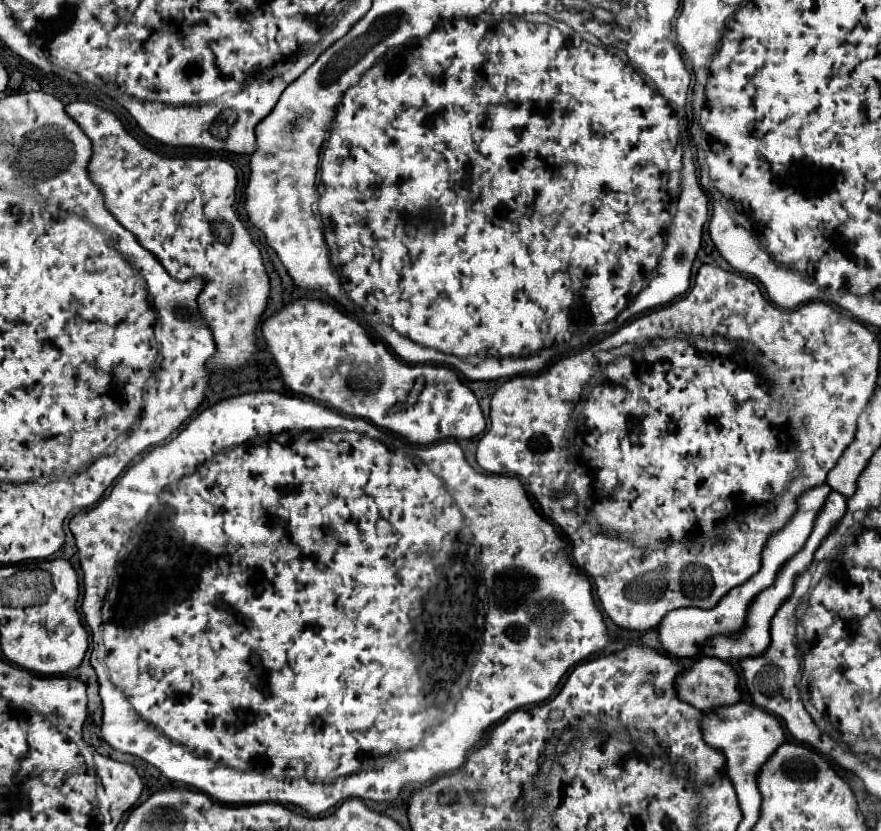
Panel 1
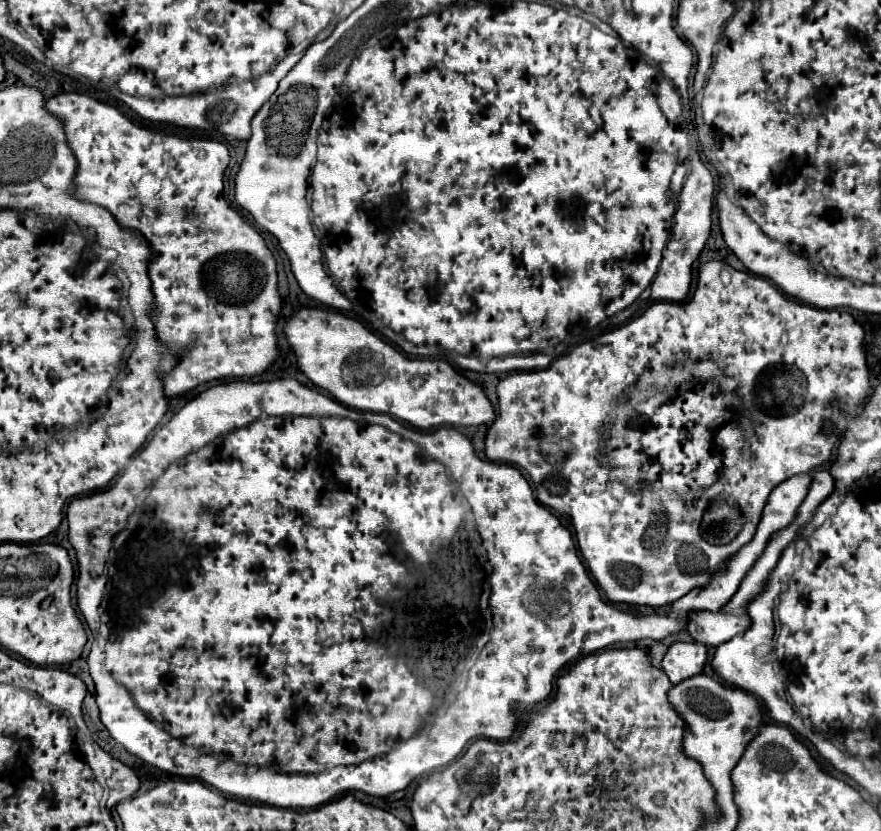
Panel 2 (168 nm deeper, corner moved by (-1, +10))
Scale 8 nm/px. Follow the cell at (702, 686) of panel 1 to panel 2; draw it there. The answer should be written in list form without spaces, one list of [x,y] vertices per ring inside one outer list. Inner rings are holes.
[[[679,642],[669,648],[663,658],[663,670],[673,684],[693,678],[703,672],[707,662],[707,648],[699,642]]]

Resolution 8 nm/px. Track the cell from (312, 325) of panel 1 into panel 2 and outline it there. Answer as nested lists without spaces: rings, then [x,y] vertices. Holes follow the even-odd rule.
[[[299,308],[283,324],[283,334],[297,356],[299,370],[317,386],[345,406],[389,414],[397,420],[407,422],[419,430],[431,430],[439,426],[479,426],[493,422],[493,406],[487,396],[473,382],[457,374],[445,360],[430,358],[409,358],[396,347],[387,344],[383,338],[373,334],[363,322],[347,318],[337,310],[325,308]]]

